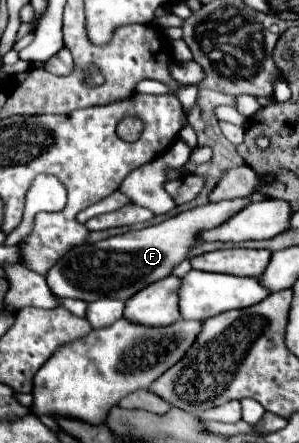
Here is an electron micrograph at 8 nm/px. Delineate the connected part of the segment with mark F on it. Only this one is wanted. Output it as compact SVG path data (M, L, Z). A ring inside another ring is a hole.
M246 198L222 200L216 204L198 206L186 212L180 212L160 224L146 226L142 230L128 230L120 236L110 236L96 244L86 244L72 248L66 252L46 274L48 288L56 296L78 298L84 302L94 302L100 298L118 298L128 300L132 294L142 290L144 286L166 278L170 270L186 258L188 250L198 242L196 236L204 228L220 226L228 216L236 214L248 204Z

